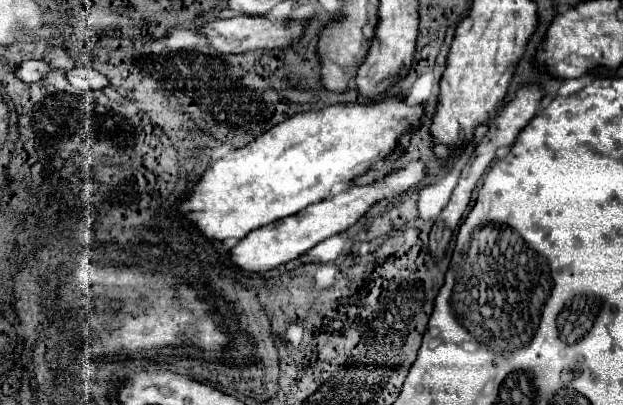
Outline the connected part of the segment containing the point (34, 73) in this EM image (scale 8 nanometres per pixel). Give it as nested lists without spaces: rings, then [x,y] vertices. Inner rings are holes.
[[[27,60],[21,64],[21,68],[17,68],[17,76],[23,82],[37,82],[41,78],[45,78],[49,72],[49,64],[47,62],[37,62],[37,60]]]

